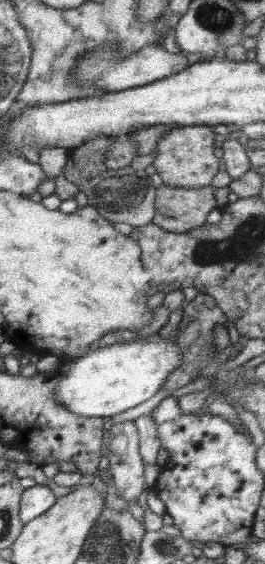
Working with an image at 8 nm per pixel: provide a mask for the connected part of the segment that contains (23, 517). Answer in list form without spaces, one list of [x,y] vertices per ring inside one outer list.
[[[37,483],[31,488],[24,489],[21,496],[21,508],[19,508],[20,520],[24,526],[47,512],[57,498],[47,485]]]

